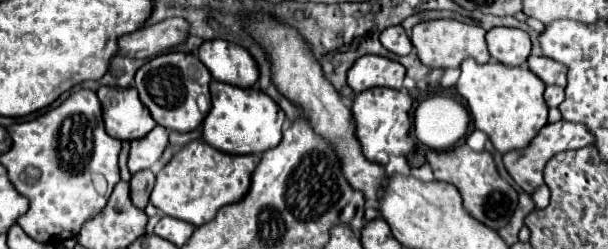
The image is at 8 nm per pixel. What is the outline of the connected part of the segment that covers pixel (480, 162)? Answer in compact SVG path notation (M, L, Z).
M467 144L457 146L455 150L449 152L429 150L427 162L433 168L435 180L451 182L453 186L457 186L457 190L463 196L463 206L473 218L477 218L479 222L493 230L499 230L501 226L505 226L505 222L509 222L513 210L517 208L517 192L499 176L495 160L487 150L475 152Z

